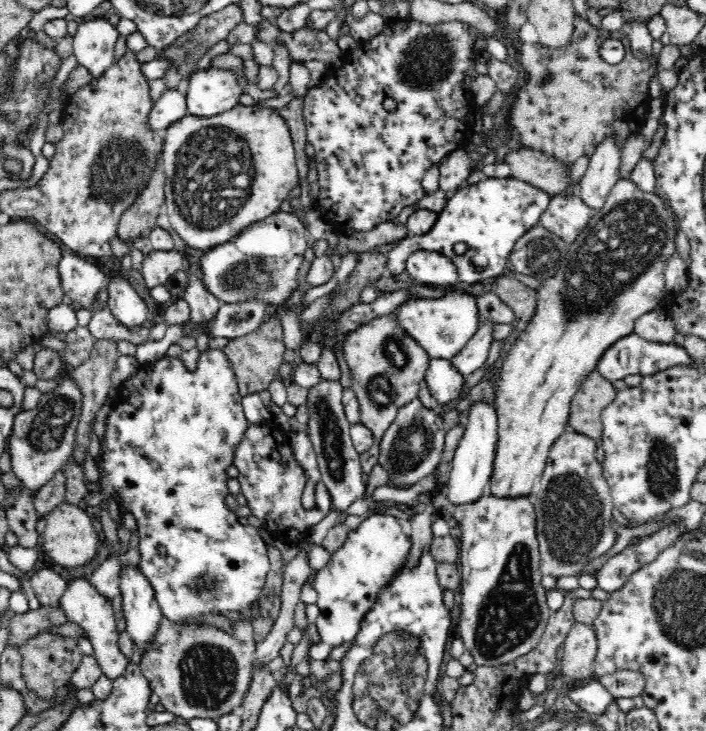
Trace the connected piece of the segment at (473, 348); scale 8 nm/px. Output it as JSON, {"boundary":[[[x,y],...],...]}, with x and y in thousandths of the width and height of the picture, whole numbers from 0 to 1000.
{"boundary":[[[697,440],[680,445],[674,457],[663,465],[660,473],[643,490],[637,491],[637,499],[649,506],[652,513],[660,516],[686,501],[694,479],[697,464]]]}

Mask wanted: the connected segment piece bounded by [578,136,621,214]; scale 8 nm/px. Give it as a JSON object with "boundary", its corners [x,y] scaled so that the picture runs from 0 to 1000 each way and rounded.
{"boundary":[[[868,186],[856,189],[841,213],[834,216],[834,226],[820,249],[819,267],[839,293],[850,290],[858,279],[864,260],[875,248],[878,220],[880,207]]]}

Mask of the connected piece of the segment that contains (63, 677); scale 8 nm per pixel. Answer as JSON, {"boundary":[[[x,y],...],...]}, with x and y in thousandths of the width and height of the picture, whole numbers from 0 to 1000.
{"boundary":[[[64,863],[40,876],[34,884],[27,885],[27,891],[31,896],[30,923],[35,940],[48,945],[59,956],[75,953],[85,940],[98,936],[99,923],[108,917],[119,897],[108,882],[105,871],[82,870]]]}

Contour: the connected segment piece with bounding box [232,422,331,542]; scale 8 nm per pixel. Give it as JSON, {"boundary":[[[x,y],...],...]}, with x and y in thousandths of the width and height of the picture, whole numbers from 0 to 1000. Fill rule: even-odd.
{"boundary":[[[351,579],[344,598],[333,607],[329,636],[337,643],[340,673],[348,681],[350,694],[370,714],[370,720],[390,739],[422,741],[432,736],[439,722],[453,717],[469,699],[465,669],[455,658],[446,662],[446,692],[433,698],[425,688],[428,670],[436,662],[429,637],[422,633],[407,594],[388,591],[371,579]]]}

